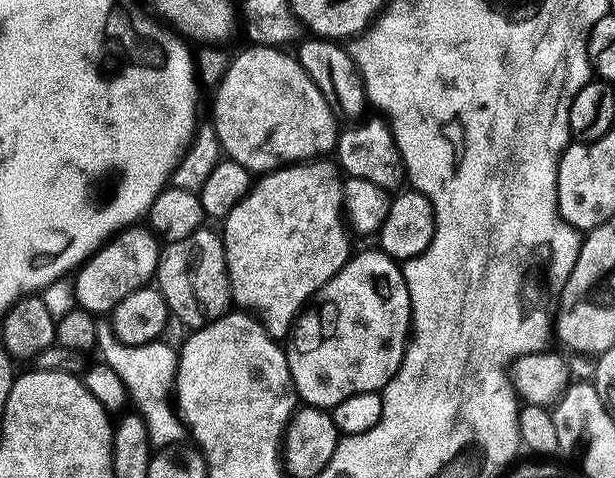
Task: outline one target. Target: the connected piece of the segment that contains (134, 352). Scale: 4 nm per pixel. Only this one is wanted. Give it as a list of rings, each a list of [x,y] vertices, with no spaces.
[[[100,321],[96,325],[96,347],[101,351],[103,362],[107,363],[110,369],[114,369],[114,373],[118,373],[118,377],[122,377],[122,385],[126,385],[128,396],[131,404],[135,407],[141,419],[144,420],[146,429],[148,430],[148,440],[152,443],[153,448],[170,447],[180,445],[185,442],[186,428],[183,418],[178,414],[177,408],[174,406],[174,388],[176,385],[176,364],[178,362],[178,351],[175,346],[164,343],[165,341],[157,341],[147,343],[146,345],[126,345],[120,343],[118,337],[112,332],[111,322]]]

